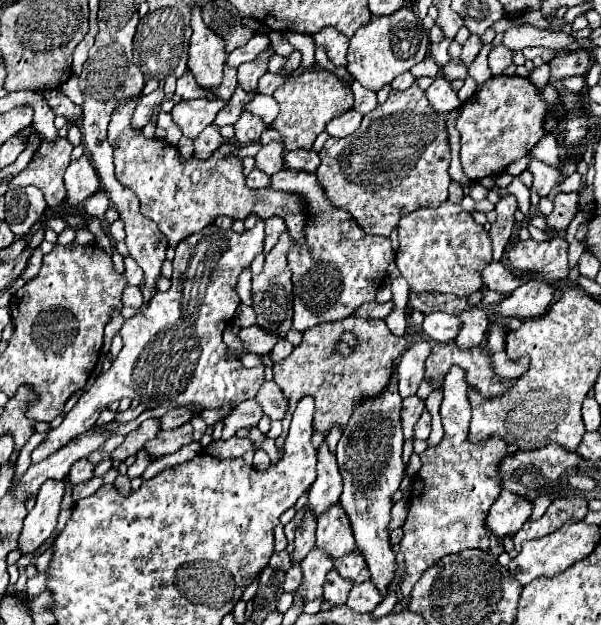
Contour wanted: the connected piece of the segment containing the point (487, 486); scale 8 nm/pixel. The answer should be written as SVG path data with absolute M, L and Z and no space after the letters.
M451 367L447 377L445 377L445 397L441 403L441 419L443 419L443 441L435 447L425 449L419 454L423 467L419 469L419 473L415 475L413 481L413 497L411 497L411 505L409 505L409 513L407 519L403 523L403 539L401 539L401 553L405 555L405 563L407 563L407 577L401 585L401 593L405 599L409 599L409 591L415 585L415 581L419 581L419 575L429 569L431 565L435 565L443 555L449 553L459 553L463 549L481 549L481 551L489 551L493 555L503 553L503 541L499 537L495 537L491 531L485 529L485 515L489 511L489 507L493 505L493 501L499 497L499 475L497 475L497 463L505 457L517 451L515 445L507 445L503 439L499 437L491 437L485 443L477 443L477 445L469 445L467 443L467 431L469 431L469 421L471 421L471 407L469 407L469 399L467 399L467 381L465 381L465 373L459 367Z

